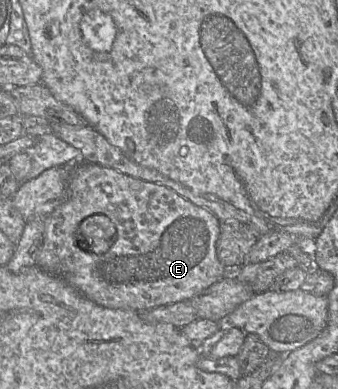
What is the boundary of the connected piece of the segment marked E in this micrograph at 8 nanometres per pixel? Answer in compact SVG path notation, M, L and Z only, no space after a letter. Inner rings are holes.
M82 162L68 176L64 201L45 218L44 238L36 264L44 272L59 277L96 304L110 309L136 312L190 300L227 275L217 255L221 221L175 191L123 174L99 164ZM95 214L107 216L115 225L116 240L104 253L94 254L77 246L76 233L82 221Z

